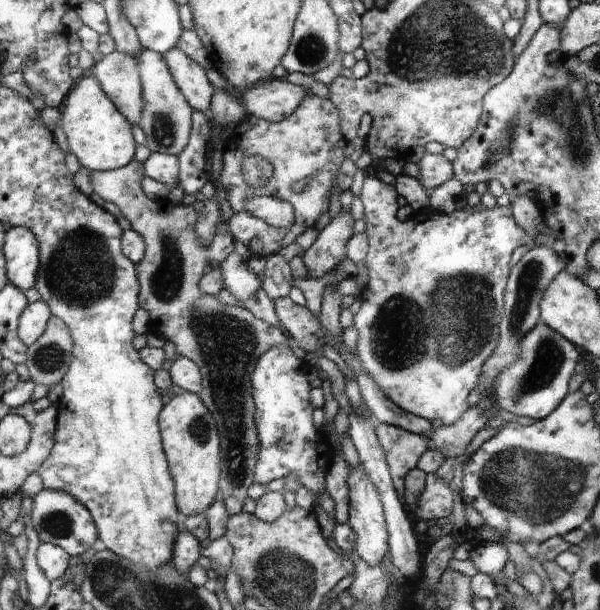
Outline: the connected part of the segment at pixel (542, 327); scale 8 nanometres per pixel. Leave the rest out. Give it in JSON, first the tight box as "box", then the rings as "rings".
{"box":[493,321,577,419],"rings":[[[539,321],[531,331],[519,339],[517,359],[499,373],[493,383],[493,395],[499,407],[512,416],[522,415],[531,419],[543,419],[558,407],[569,393],[569,377],[577,365],[577,349],[558,330]]]}

